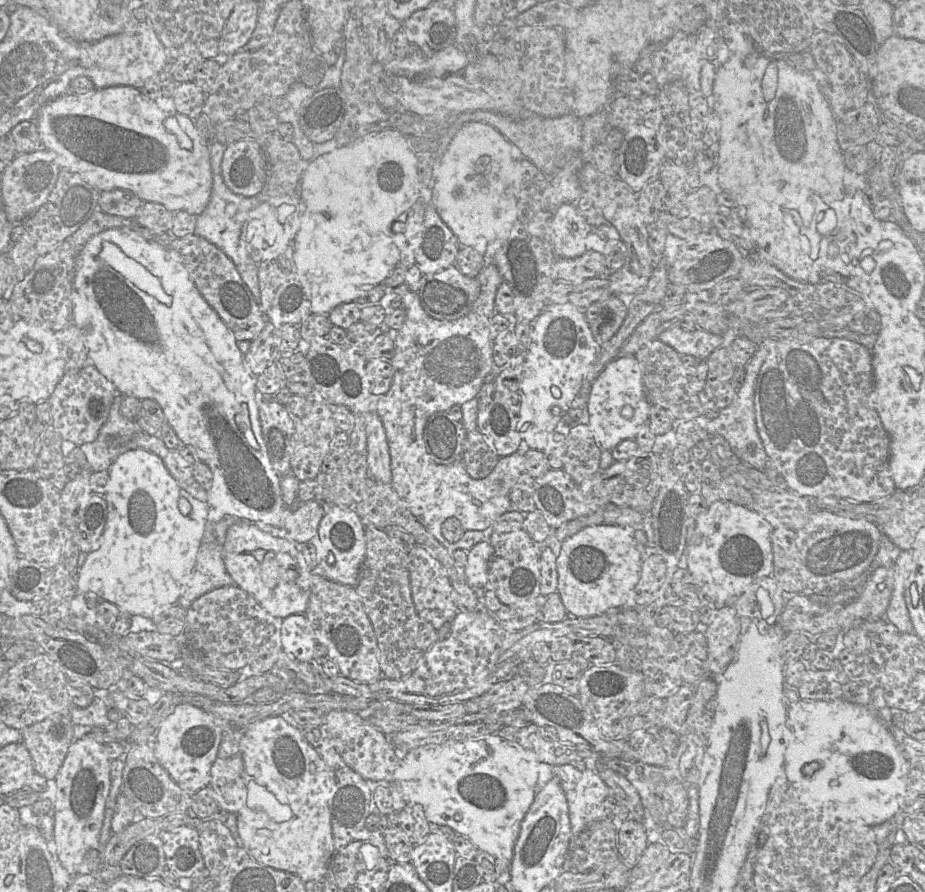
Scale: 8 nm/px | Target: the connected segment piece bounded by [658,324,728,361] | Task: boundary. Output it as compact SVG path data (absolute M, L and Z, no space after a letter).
M678 324L662 332L658 339L675 349L680 356L690 355L698 361L706 360L714 350L728 342L726 336L705 330L688 331Z

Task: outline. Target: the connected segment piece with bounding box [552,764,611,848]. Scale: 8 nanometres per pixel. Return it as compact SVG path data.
M562 764L552 766L552 772L554 777L559 781L567 799L572 844L573 848L575 848L578 836L592 823L606 818L603 801L611 794L611 790L596 771L590 769L578 770L571 764Z

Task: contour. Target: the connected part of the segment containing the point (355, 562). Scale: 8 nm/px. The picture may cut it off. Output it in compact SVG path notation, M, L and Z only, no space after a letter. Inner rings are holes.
M327 506L317 534L311 540L316 547L318 566L329 580L355 587L366 556L365 528L353 508Z

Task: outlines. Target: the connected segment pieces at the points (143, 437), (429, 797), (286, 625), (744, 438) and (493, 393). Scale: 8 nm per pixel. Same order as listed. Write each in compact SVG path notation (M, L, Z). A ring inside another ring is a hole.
M116 394L111 404L108 418L100 428L97 438L92 442L78 445L80 447L80 450L84 453L87 462L90 465L90 469L94 472L108 470L113 461L120 454L129 450L143 449L154 453L155 455L159 456L162 459L167 470L175 479L180 488L182 484L192 485L195 481L192 474L193 467L181 466L180 463L182 460L179 454L177 453L177 449L176 450L168 449L158 435L151 436L144 433L137 426L135 420L129 420L125 418L120 413L121 401L122 401L122 395Z
M487 734L470 737L465 740L448 741L443 744L428 744L409 750L394 771L392 784L399 789L406 803L416 803L423 807L425 817L431 825L446 825L456 832L457 835L467 837L479 851L487 852L495 857L505 858L511 862L514 853L514 844L520 830L520 824L538 791L540 763L533 751L516 742L504 739L498 734Z
M305 613L292 614L284 618L281 627L283 650L301 662L311 662L318 644Z
M764 339L758 343L756 352L745 367L746 375L743 385L737 390L732 403L727 408L721 409L717 418L709 420L704 416L700 416L696 418L695 421L711 436L722 436L728 442L732 451L744 463L755 469L763 470L769 478L774 490L786 491L789 490L787 483L768 458L758 434L755 421L754 392L756 379L765 359L771 353L774 344L775 341L772 342L771 339Z
M495 374L484 382L477 397L477 429L490 442L499 457L505 457L518 451L522 439L517 432L517 422L521 407L519 390L511 397L504 397L496 388Z

